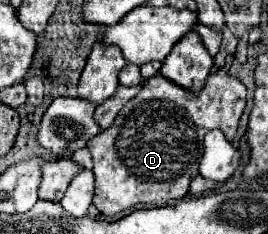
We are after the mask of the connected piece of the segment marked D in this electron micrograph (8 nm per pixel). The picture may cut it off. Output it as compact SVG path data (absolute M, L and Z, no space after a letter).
M231 55L226 57L226 65L216 75L210 75L198 93L182 89L162 75L146 79L142 91L124 105L114 125L88 141L96 177L94 205L104 217L182 199L190 189L190 181L198 175L206 131L221 129L226 139L233 141L246 107L246 87L228 73L233 59Z

